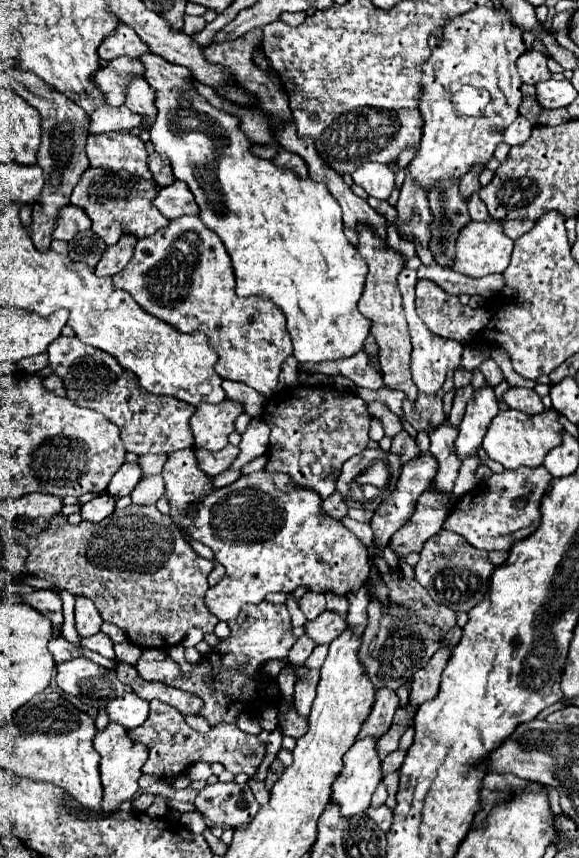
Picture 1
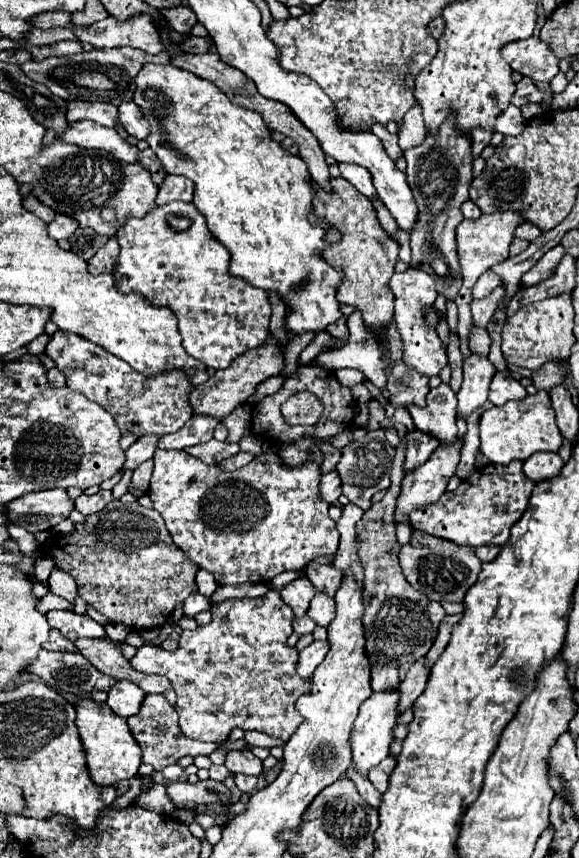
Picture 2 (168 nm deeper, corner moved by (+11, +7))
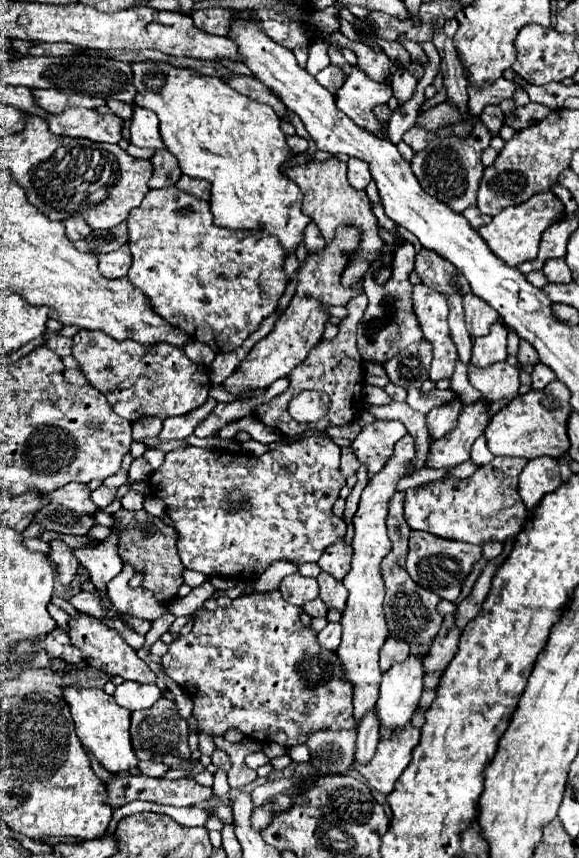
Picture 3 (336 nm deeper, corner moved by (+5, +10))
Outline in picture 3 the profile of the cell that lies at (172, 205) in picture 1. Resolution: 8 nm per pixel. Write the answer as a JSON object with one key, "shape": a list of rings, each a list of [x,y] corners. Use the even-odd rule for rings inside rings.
{"shape":[[[181,175],[181,179],[179,179],[175,185],[181,187],[185,193],[189,193],[189,195],[193,195],[193,197],[199,197],[199,199],[203,199],[203,201],[209,201],[209,191],[211,191],[209,181]]]}

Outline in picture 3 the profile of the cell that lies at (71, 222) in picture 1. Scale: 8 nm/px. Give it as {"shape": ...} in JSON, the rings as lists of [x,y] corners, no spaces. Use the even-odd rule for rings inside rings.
{"shape":[[[71,217],[71,219],[63,221],[63,225],[65,225],[65,235],[67,235],[71,241],[85,239],[85,237],[91,233],[91,227],[83,221],[83,217]]]}

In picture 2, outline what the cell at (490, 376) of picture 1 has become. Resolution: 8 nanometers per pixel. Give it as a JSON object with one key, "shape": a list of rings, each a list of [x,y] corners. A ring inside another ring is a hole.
{"shape":[[[473,326],[471,332],[469,332],[469,348],[471,348],[471,352],[477,352],[479,356],[487,356],[489,346],[491,346],[491,336],[487,334],[487,330],[479,328],[479,326]]]}

